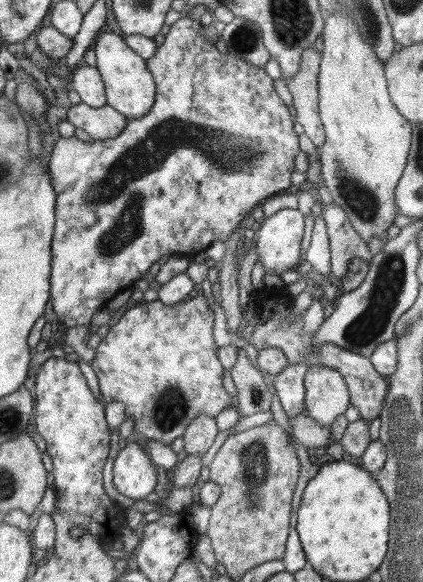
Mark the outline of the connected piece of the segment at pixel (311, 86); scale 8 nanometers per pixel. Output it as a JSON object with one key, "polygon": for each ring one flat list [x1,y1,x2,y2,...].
{"polygon":[[314,45,303,51,300,69,286,79,292,97,294,121,300,123,304,135,312,141,313,146,321,149,325,144,325,130,318,110,318,73,320,70,321,52]]}

